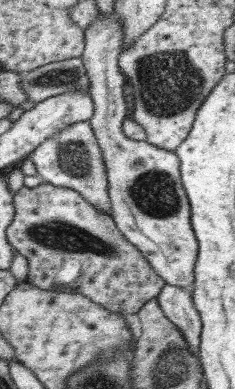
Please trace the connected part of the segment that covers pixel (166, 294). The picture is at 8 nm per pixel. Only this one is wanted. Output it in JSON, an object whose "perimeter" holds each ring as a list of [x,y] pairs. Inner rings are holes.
{"perimeter":[[[166,284],[163,291],[157,297],[166,316],[183,329],[191,350],[198,359],[200,355],[200,343],[203,334],[203,318],[199,309],[195,306],[195,297],[192,289],[180,288],[180,286]]]}

